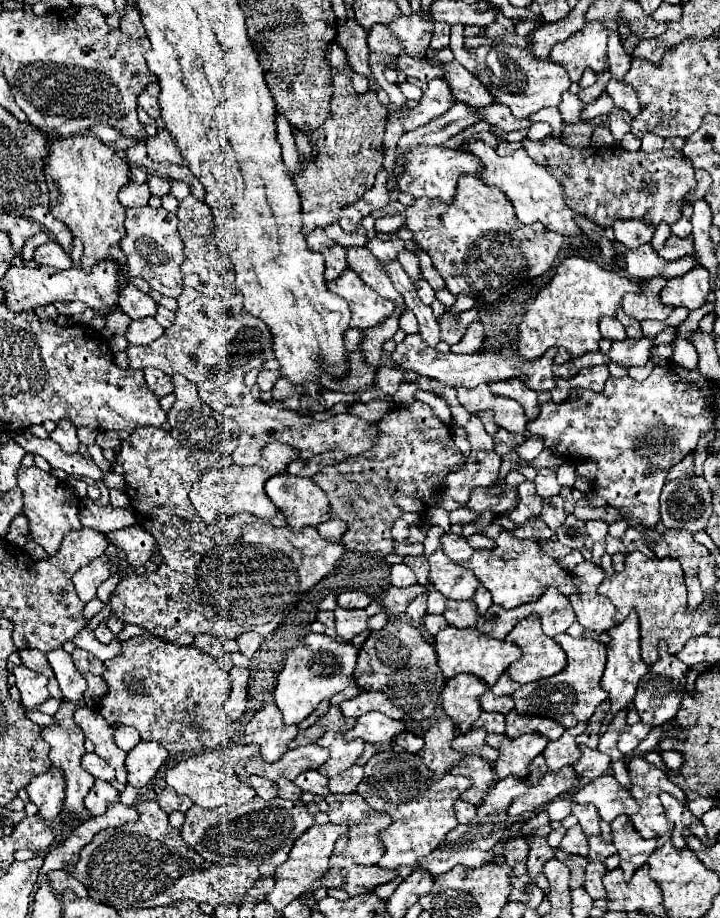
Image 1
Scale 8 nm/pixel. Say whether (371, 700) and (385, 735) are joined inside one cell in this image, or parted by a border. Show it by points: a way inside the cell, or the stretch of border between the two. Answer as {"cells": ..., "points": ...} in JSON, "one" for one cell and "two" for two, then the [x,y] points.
{"cells":"two","points":[[357,718],[372,711],[379,711],[392,719],[405,720]]}

